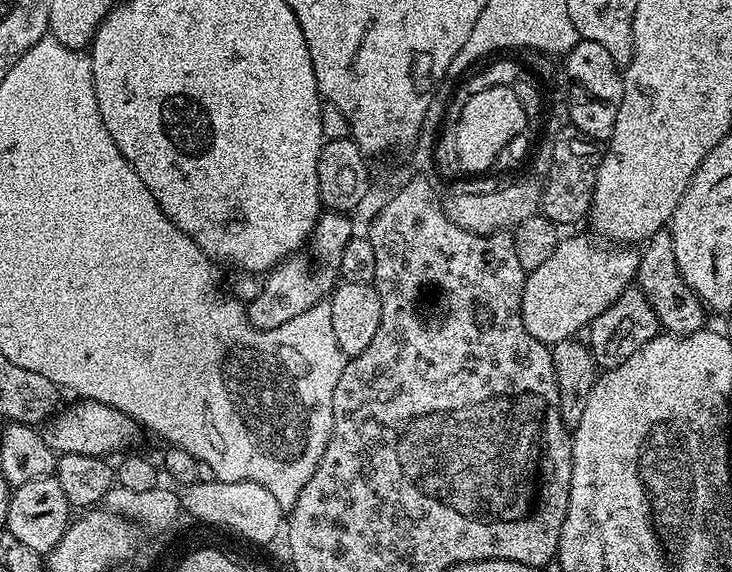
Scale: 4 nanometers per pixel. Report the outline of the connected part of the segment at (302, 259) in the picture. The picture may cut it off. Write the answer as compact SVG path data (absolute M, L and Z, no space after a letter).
M324 210L320 213L319 220L316 221L316 225L314 226L314 230L312 231L311 236L308 237L303 248L298 252L293 252L291 256L288 257L287 260L282 264L277 264L275 268L272 269L271 272L267 273L263 277L264 285L260 288L260 293L257 294L256 297L253 298L252 301L247 301L246 311L248 314L248 320L252 325L254 325L258 330L274 330L274 326L282 326L286 322L290 322L290 318L298 318L298 314L302 314L306 310L310 310L310 306L314 306L315 304L325 303L331 297L332 293L336 291L336 285L341 283L341 271L340 267L342 266L342 254L345 253L346 244L350 242L354 235L354 229L352 229L352 224L347 215L342 212L334 212L331 210Z

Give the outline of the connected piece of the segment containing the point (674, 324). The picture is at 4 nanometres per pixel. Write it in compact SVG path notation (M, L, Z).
M661 230L653 234L649 240L643 241L639 253L640 261L634 284L644 295L646 302L650 302L661 329L673 336L689 336L695 332L705 331L706 309L698 298L698 294L694 294L694 290L690 290L690 286L686 286L686 282L678 270L678 262L674 258L671 231Z

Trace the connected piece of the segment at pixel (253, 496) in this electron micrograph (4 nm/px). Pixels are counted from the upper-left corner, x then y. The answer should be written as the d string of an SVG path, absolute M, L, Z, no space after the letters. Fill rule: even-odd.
M201 478L194 484L185 484L179 489L179 497L196 516L203 520L216 520L216 524L232 524L240 528L240 538L256 544L268 544L282 532L282 516L279 511L260 512L260 504L274 505L274 494L258 482L222 482L215 478ZM253 540L253 541L252 541ZM256 543L256 544L255 544Z

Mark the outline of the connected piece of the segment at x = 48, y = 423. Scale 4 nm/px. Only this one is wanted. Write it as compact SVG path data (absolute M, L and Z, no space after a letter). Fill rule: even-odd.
M77 399L76 404L61 407L56 415L44 421L42 435L46 446L60 456L66 454L90 454L91 456L111 457L111 452L123 453L142 435L142 429L134 418L114 410L102 402Z

